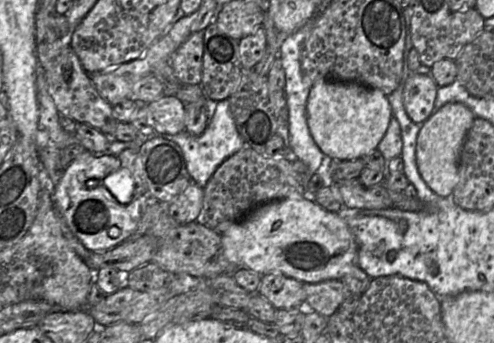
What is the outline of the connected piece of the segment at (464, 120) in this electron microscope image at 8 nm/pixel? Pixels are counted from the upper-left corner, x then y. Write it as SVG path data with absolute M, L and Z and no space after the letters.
M447 103L421 124L416 144L419 173L429 188L441 197L451 196L459 181L462 145L476 116L462 103Z

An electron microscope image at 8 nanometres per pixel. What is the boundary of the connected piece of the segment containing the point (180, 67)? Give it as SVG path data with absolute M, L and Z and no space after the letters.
M191 34L171 57L175 76L182 84L200 85L203 74L204 34Z

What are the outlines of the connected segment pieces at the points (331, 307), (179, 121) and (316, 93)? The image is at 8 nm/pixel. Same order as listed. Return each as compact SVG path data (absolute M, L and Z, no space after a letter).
M340 279L304 283L306 304L314 312L330 317L351 293Z
M165 95L157 101L140 105L147 106L152 120L152 126L157 134L175 135L186 130L184 104L177 97Z
M319 79L312 84L306 113L312 138L322 153L334 160L352 160L370 154L378 147L393 116L387 95L381 90L332 79Z

